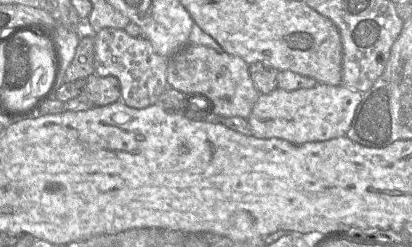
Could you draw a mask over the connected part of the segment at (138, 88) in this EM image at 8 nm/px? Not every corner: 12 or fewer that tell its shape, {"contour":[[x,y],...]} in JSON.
{"contour":[[106,27],[93,36],[95,71],[115,76],[129,107],[156,104],[168,58],[146,38]]}

